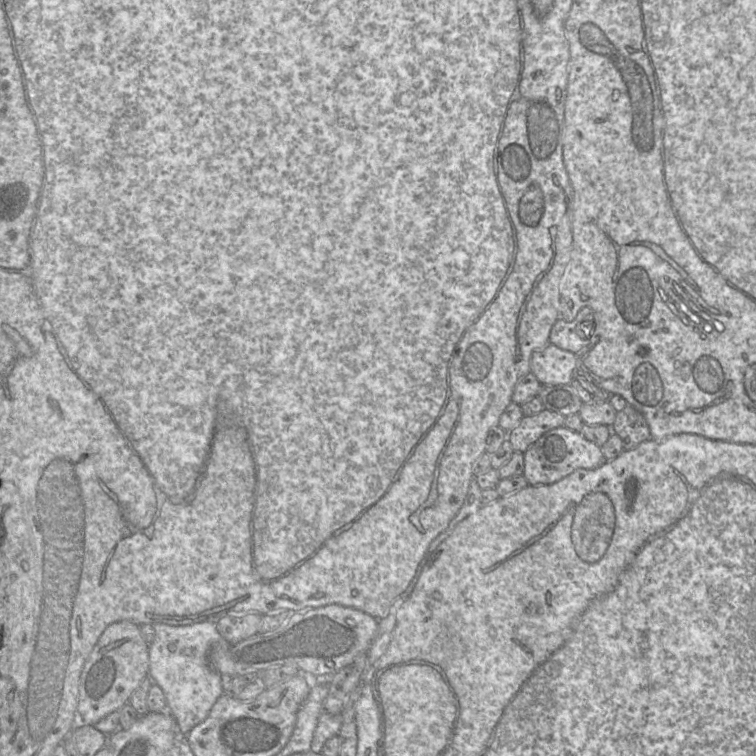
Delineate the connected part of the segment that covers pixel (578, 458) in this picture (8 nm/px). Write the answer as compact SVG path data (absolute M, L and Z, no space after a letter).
M564 426L544 433L523 452L523 456L524 471L522 475L528 486L553 484L576 470L594 469L604 462L601 447L585 439L579 431L570 430Z

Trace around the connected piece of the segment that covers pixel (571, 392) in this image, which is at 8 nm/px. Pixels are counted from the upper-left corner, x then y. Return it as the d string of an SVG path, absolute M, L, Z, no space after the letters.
M542 385L537 394L545 410L563 416L578 414L583 402L576 390L570 385Z

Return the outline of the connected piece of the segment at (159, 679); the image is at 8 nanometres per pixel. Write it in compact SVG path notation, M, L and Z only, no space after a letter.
M202 621L181 626L151 625L153 626L155 637L149 646L149 678L163 690L170 712L176 720L177 731L186 735L208 717L213 705L225 694L223 689L224 677L210 665L208 653L213 645L227 643L227 641L220 635L215 621Z

